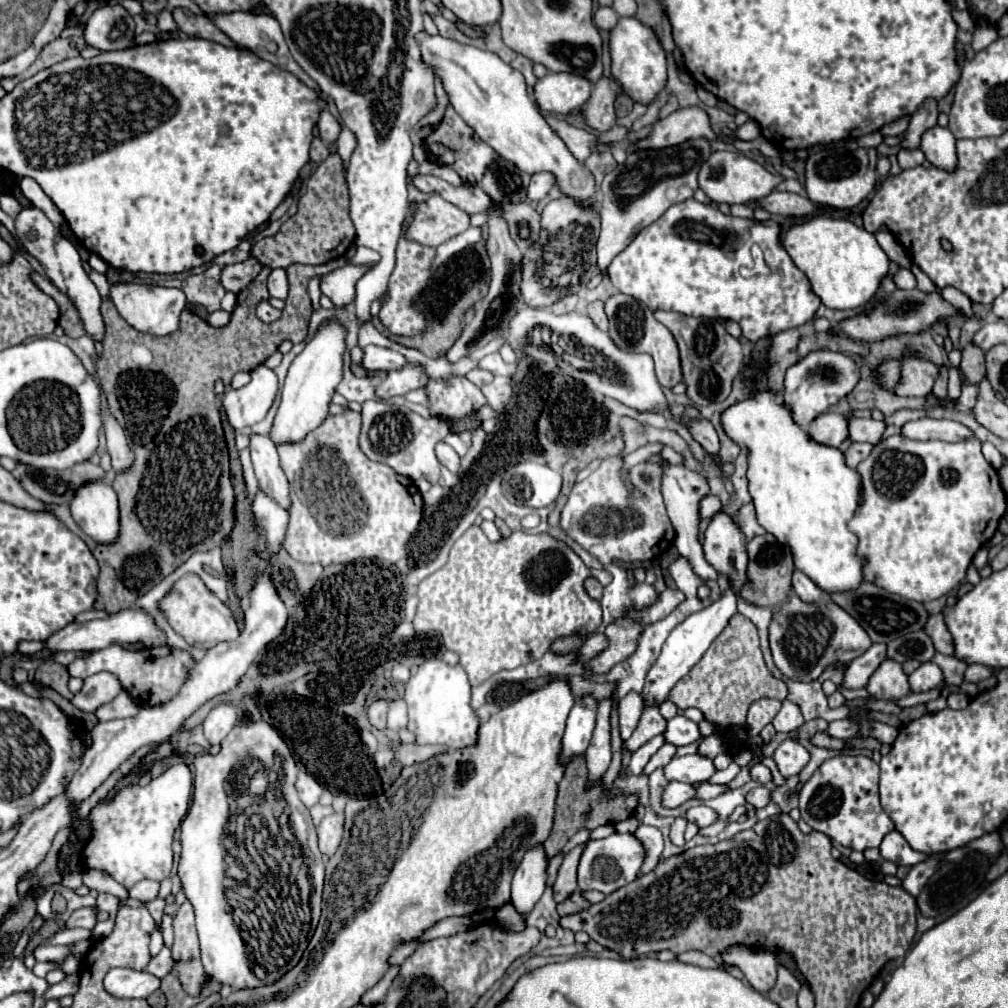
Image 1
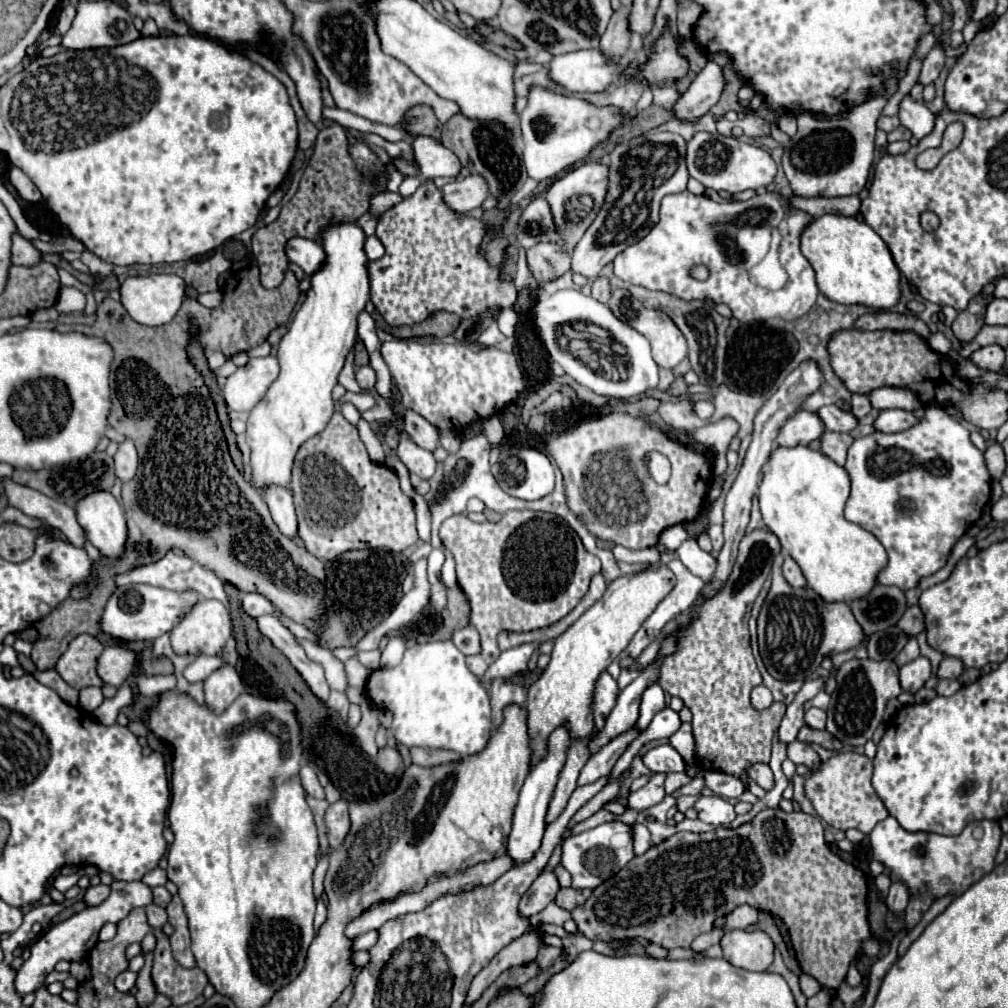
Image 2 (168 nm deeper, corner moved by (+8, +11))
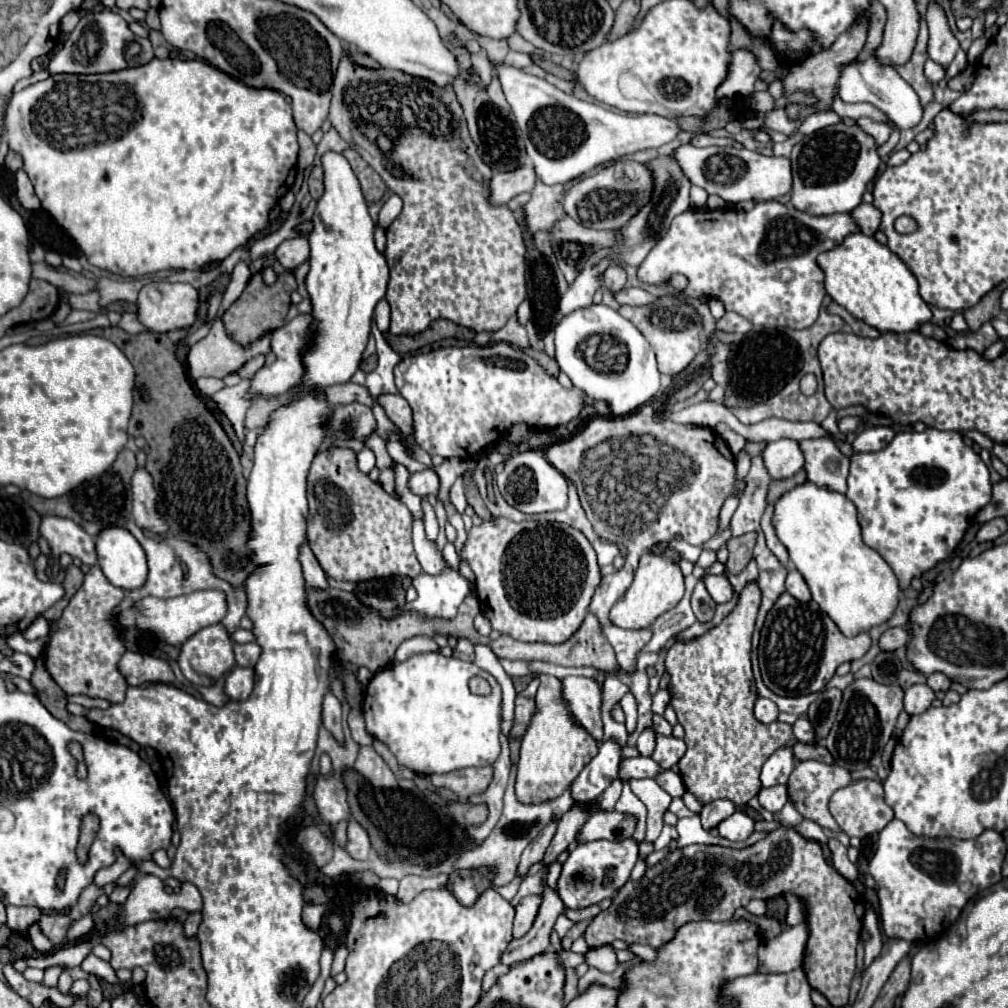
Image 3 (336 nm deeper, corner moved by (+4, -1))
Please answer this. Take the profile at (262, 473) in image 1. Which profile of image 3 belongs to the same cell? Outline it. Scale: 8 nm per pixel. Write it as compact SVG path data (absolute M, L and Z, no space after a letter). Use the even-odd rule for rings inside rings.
M302 542L302 544L300 544L300 548L298 548L298 560L300 560L300 566L302 566L302 574L304 574L306 584L316 586L316 588L328 586L326 574L324 574L324 570L320 568L320 564L318 564L314 552L310 550L308 542Z

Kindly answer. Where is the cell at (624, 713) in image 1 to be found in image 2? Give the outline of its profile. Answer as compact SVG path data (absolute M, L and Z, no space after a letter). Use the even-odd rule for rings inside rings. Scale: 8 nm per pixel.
M608 672L600 674L600 678L596 680L596 686L594 686L594 694L592 694L592 714L594 714L594 724L598 730L604 728L606 716L614 708L616 698L618 698L616 680Z

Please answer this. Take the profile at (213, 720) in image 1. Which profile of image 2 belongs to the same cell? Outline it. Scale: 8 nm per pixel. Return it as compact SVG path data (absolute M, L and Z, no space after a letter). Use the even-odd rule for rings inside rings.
M230 664L214 670L204 680L204 694L206 694L206 706L210 706L214 712L224 712L244 690L242 676L238 670Z

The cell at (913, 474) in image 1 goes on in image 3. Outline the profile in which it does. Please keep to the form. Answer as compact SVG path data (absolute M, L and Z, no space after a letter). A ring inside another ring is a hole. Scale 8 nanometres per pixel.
M926 428L922 432L898 432L896 438L878 452L856 452L850 458L846 496L858 510L858 524L864 542L874 548L894 570L900 590L906 590L912 578L920 578L938 562L946 560L968 530L970 516L990 502L990 472L982 458L964 444L960 432L940 432Z

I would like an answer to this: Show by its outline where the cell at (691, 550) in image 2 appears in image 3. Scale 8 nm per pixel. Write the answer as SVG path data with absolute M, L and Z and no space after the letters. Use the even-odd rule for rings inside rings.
M704 574L704 586L708 590L708 594L712 596L714 602L728 602L734 594L732 594L732 586L728 582L726 576L716 576L716 574Z

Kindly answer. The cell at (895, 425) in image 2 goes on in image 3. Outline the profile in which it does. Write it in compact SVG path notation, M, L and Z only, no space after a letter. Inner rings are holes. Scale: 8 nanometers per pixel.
M868 426L856 436L852 446L854 452L876 452L882 450L888 442L892 442L894 436L896 432L890 426Z

